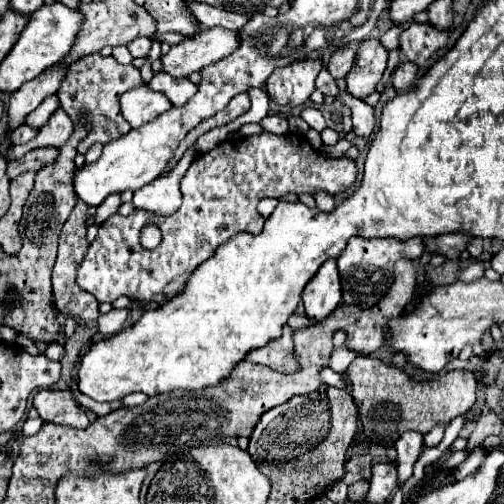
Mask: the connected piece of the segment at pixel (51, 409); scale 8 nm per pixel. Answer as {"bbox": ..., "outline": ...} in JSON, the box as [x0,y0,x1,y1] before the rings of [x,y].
{"bbox":[33,390,89,428],"outline":[[[39,390],[33,400],[35,410],[45,422],[57,422],[67,424],[73,428],[87,428],[89,420],[81,406],[75,402],[75,398],[63,390]]]}

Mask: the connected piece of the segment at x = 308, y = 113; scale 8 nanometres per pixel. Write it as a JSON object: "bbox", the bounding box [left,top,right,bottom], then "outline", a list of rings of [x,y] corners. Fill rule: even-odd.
{"bbox":[301,106,325,132],"outline":[[[305,106],[303,112],[301,112],[301,118],[311,126],[315,128],[317,132],[321,132],[325,128],[325,118],[323,118],[323,112],[315,106]]]}

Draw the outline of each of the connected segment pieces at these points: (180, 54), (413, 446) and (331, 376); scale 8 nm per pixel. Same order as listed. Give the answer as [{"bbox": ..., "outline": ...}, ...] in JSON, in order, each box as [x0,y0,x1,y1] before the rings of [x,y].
[{"bbox":[161,26,241,78],"outline":[[[223,26],[207,28],[193,38],[173,46],[169,54],[161,56],[163,72],[177,78],[187,78],[189,74],[199,72],[205,66],[233,54],[233,50],[241,46],[239,40],[241,30],[225,30]]]},{"bbox":[397,430,423,486],"outline":[[[409,430],[409,434],[403,434],[397,442],[397,470],[399,470],[399,486],[413,474],[413,464],[417,462],[421,450],[423,450],[423,434],[417,434],[415,430]]]},{"bbox":[319,368,345,388],"outline":[[[323,368],[323,370],[319,372],[319,376],[321,376],[323,384],[327,384],[327,386],[337,386],[337,388],[345,388],[345,384],[343,384],[341,376],[339,376],[337,372],[333,372],[331,368]]]}]

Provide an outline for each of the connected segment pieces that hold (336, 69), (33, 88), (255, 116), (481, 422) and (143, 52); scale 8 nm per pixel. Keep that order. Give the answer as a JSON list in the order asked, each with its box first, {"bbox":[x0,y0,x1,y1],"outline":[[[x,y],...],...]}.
[{"bbox":[327,48,355,78],"outline":[[[339,48],[329,58],[327,70],[331,72],[333,78],[345,78],[347,72],[351,70],[351,66],[353,66],[353,60],[355,60],[355,50],[351,50],[351,48]]]},{"bbox":[7,62,69,132],"outline":[[[57,62],[55,66],[41,72],[35,80],[23,84],[17,92],[11,94],[9,108],[7,108],[7,112],[9,112],[9,132],[15,130],[17,126],[21,126],[25,116],[29,112],[33,112],[37,108],[37,104],[41,104],[41,100],[45,100],[47,96],[53,96],[59,90],[67,70],[69,70],[69,64]]]},{"bbox":[225,90,269,134],"outline":[[[247,90],[247,94],[249,94],[249,98],[251,98],[251,110],[249,110],[245,116],[237,118],[233,124],[225,126],[225,130],[227,130],[229,134],[231,134],[233,130],[241,128],[241,126],[247,124],[247,122],[261,122],[261,118],[265,118],[267,112],[269,112],[269,96],[265,94],[265,90]]]},{"bbox":[467,412,503,450],"outline":[[[487,412],[477,420],[477,426],[473,430],[473,434],[469,436],[469,444],[467,450],[473,450],[477,446],[481,446],[481,442],[491,436],[491,434],[499,434],[503,430],[503,418],[495,412]]]},{"bbox":[127,38,151,58],"outline":[[[135,38],[127,44],[127,48],[133,54],[133,58],[145,58],[151,50],[151,38]]]}]

